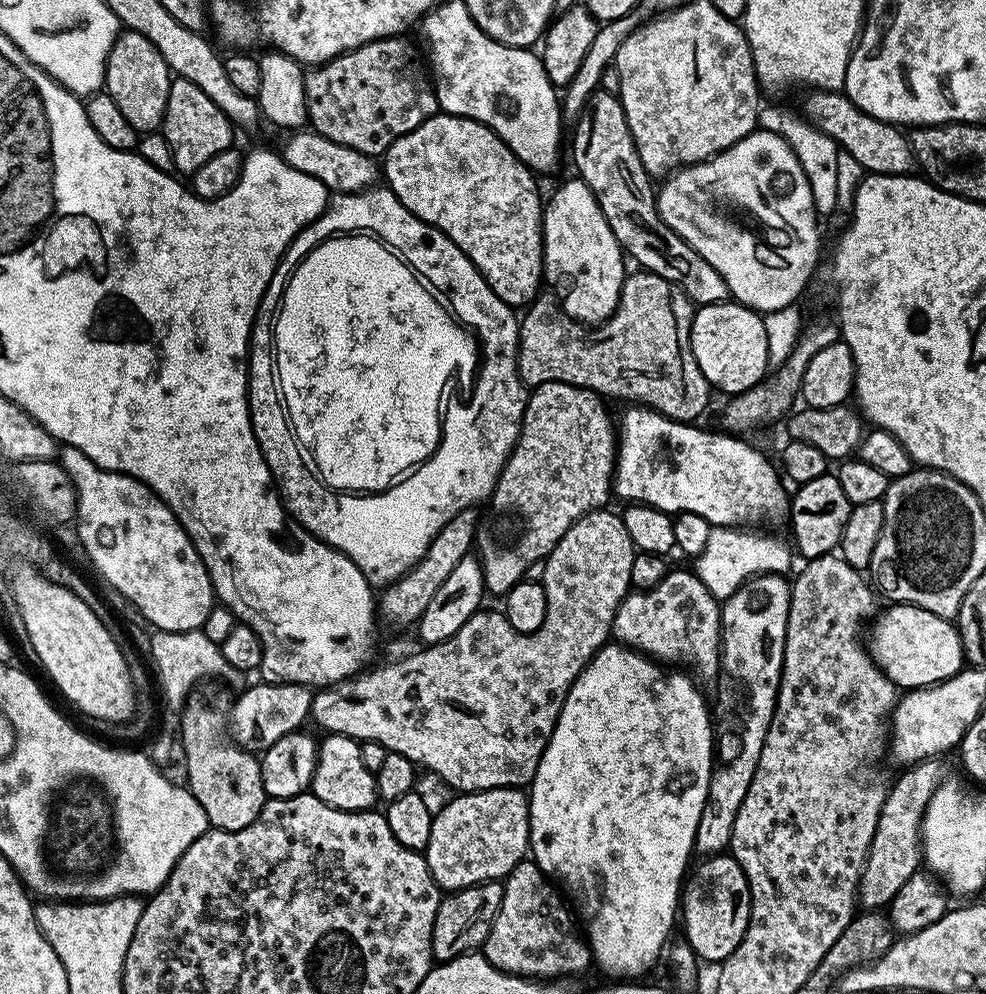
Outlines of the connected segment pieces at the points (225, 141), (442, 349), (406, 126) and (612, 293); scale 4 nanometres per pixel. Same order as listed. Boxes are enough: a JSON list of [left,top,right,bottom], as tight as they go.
[[162,79,233,173],[246,186,530,586],[304,36,438,158],[542,178,625,326]]

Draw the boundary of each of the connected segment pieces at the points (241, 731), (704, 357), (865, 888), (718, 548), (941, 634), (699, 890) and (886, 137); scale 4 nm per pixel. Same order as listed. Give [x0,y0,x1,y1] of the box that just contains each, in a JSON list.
[[228,682,313,754],[690,304,769,394],[858,758,946,910],[694,526,794,602],[866,602,966,689],[682,854,752,962],[803,90,914,176]]

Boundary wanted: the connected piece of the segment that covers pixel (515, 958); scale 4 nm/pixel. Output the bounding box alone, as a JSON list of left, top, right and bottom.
[482,858,593,978]

